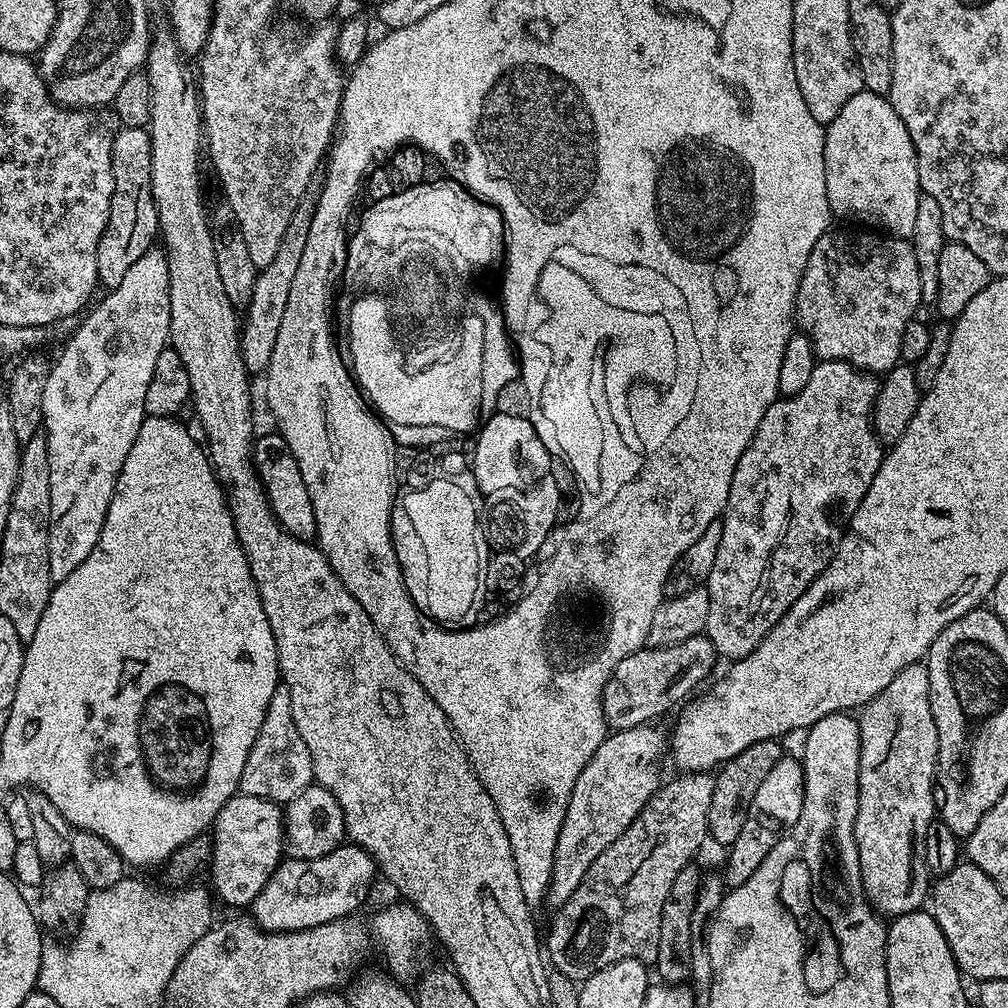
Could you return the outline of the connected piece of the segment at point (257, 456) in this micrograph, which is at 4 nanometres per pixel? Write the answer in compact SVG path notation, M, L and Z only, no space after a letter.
M271 430L265 436L257 435L252 445L252 459L256 462L256 473L260 475L260 481L264 487L264 493L268 495L268 501L272 507L272 513L278 518L278 522L299 540L309 542L316 540L316 518L314 516L314 502L310 502L310 490L306 490L306 482L302 478L300 463L294 458L292 448L286 446L283 435L279 431Z

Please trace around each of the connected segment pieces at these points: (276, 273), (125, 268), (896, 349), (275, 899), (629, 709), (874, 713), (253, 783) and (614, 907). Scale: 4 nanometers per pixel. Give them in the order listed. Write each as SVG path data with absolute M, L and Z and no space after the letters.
M313 178L302 202L298 202L298 210L294 210L294 218L290 218L290 226L286 226L286 235L278 245L278 254L270 266L259 269L257 281L254 282L253 298L242 316L242 335L240 337L240 353L249 373L267 373L270 366L270 354L274 354L274 342L278 342L278 330L282 330L282 318L286 314L286 302L290 302L290 286L294 286L294 274L298 274L298 265L302 262L302 254L306 250L306 238L310 238L310 222L314 218L314 210L320 201L321 181Z
M121 127L112 147L112 173L116 185L110 218L98 242L96 275L97 281L103 287L105 284L108 290L122 283L122 277L130 271L130 266L134 266L134 262L153 247L155 240L152 239L158 236L160 223L152 193L152 134L148 128Z
M830 230L814 242L796 295L794 324L807 336L820 360L841 360L861 372L886 374L901 363L902 330L914 319L920 298L918 258L908 238L881 234L876 230L836 232Z
M348 842L330 854L313 860L281 859L270 882L262 886L262 894L250 905L251 919L265 932L297 932L329 924L353 915L352 912L368 896L378 869L372 855L364 848Z
M707 634L661 648L637 648L634 654L622 658L622 662L614 666L606 682L602 694L605 725L621 732L659 721L659 716L666 715L675 704L683 705L713 675L712 667L716 663L718 657Z
M921 662L906 666L906 670L898 670L898 674L891 680L890 686L882 690L858 712L860 726L860 761L858 762L858 814L854 818L854 838L858 846L858 862L864 883L864 894L869 904L881 917L895 918L907 912L917 911L920 904L930 896L930 873L926 866L926 830L932 825L938 812L938 796L934 791L936 778L936 759L938 758L938 726L934 726L934 714L930 710L930 674L927 663Z
M281 682L270 698L262 730L258 730L258 738L254 738L254 746L250 750L250 758L246 758L246 766L242 768L240 792L245 796L266 798L273 800L275 804L287 806L313 782L310 750L306 750L306 742L302 742L298 726L294 726L294 710L290 710L290 690Z
M712 772L676 774L650 798L650 802L630 822L630 826L613 844L606 846L585 874L584 881L570 900L555 913L556 921L546 936L546 956L555 971L583 982L595 972L619 960L654 962L658 958L658 922L662 922L662 906L674 878L693 863L692 855L703 846L708 836L710 798L714 798L715 775Z

